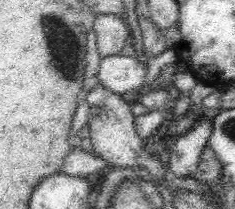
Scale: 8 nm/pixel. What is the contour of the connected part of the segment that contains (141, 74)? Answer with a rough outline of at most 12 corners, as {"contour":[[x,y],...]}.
{"contour":[[135,56],[101,59],[97,75],[122,95],[140,88],[147,72]]}

